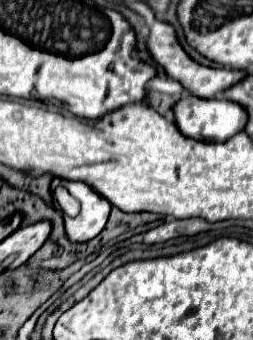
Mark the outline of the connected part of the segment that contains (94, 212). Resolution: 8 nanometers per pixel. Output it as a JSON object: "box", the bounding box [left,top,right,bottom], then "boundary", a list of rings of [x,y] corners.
{"box":[51,179,111,243],"boundary":[[[53,179],[51,191],[55,191],[57,187],[65,187],[81,203],[81,211],[75,219],[63,217],[65,219],[65,235],[69,237],[69,241],[85,243],[85,241],[91,241],[93,237],[97,237],[103,231],[109,211],[111,211],[111,205],[107,203],[107,199],[103,199],[101,195],[95,195],[95,191],[85,187],[85,183]]]}

